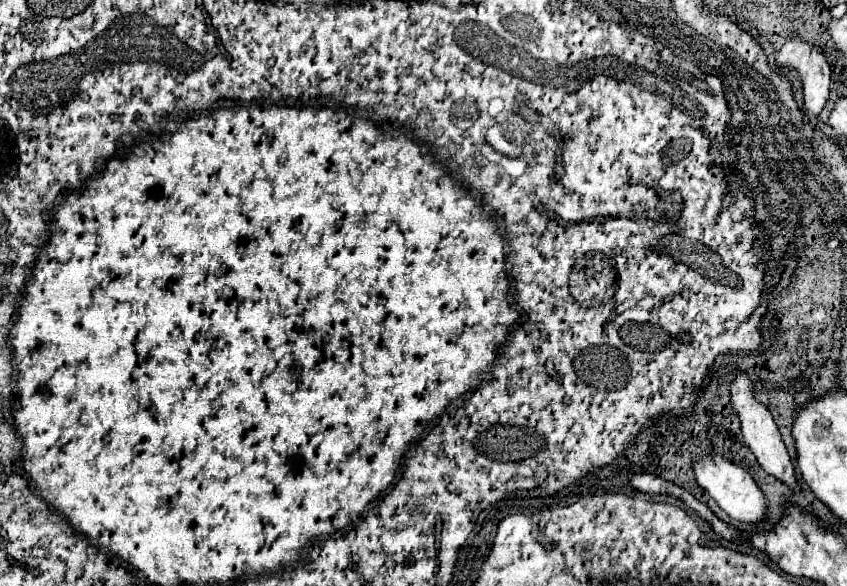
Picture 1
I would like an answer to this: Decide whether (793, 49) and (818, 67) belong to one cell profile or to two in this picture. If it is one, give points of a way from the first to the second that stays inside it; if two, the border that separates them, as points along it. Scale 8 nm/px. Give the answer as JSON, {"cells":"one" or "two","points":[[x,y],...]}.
{"cells":"one","points":[[802,63]]}

